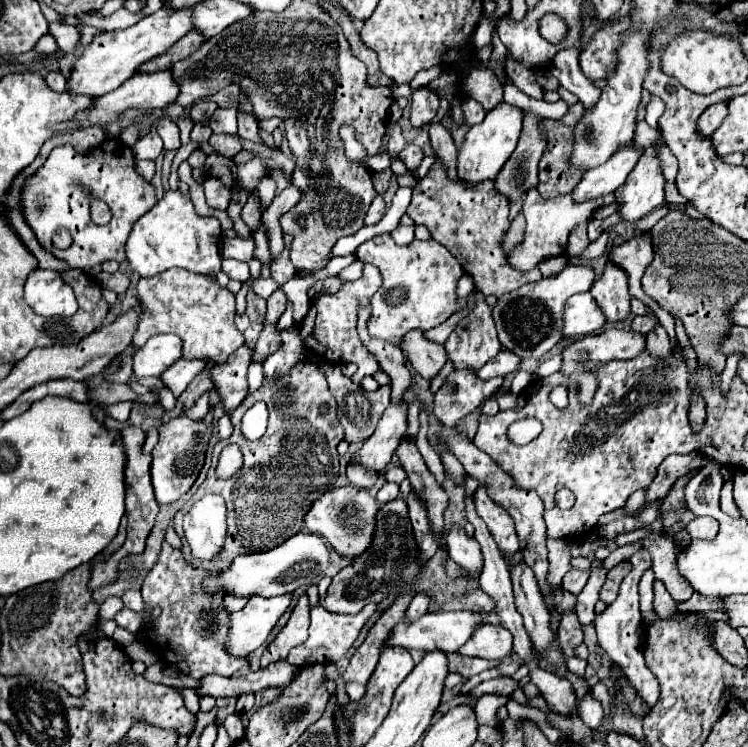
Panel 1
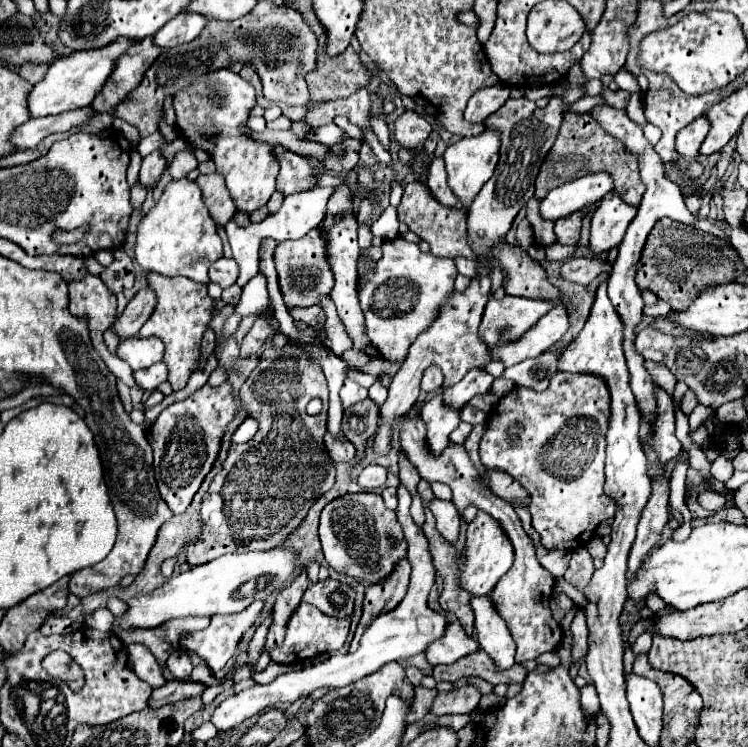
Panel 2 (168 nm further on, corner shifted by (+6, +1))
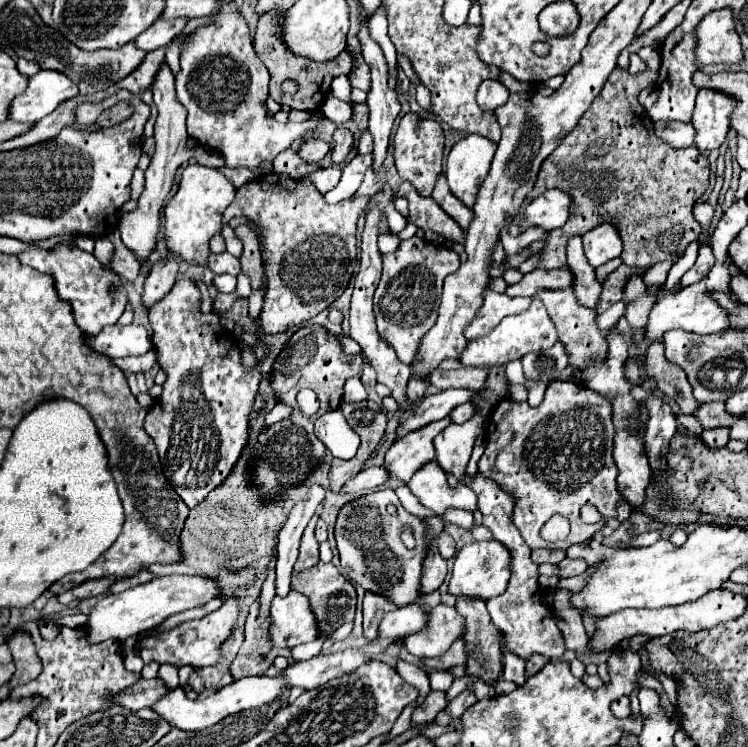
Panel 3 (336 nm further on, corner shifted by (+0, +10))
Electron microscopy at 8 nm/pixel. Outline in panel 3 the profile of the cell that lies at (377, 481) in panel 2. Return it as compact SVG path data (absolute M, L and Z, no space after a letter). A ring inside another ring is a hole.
M369 466L369 468L363 468L355 478L351 478L341 488L341 492L355 492L355 490L361 490L361 488L379 488L381 484L385 484L387 478L389 478L387 468L383 468L383 466Z

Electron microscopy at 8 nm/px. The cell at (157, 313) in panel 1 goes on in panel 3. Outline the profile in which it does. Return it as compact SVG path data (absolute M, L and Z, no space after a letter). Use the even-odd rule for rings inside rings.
M181 278L173 290L149 308L151 338L155 352L159 354L159 366L167 372L167 382L163 384L163 394L157 398L157 406L151 406L145 416L145 432L157 444L159 460L165 478L171 482L173 490L183 498L189 508L195 508L205 500L205 496L223 482L237 462L241 448L247 442L247 420L255 404L255 394L261 380L261 368L251 372L241 366L241 348L231 338L231 334L221 328L215 314L201 312L201 292L193 278Z

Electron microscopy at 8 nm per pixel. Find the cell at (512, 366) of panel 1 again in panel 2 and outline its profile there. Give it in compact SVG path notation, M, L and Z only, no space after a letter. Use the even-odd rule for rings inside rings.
M471 369L457 385L443 391L443 401L451 409L463 409L473 397L487 393L491 389L491 383L493 375L481 369Z

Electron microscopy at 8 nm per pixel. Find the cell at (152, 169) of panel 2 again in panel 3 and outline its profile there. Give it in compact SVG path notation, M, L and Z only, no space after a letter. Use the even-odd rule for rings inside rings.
M167 64L163 66L163 72L159 72L159 76L157 76L151 90L153 90L153 101L157 107L157 112L159 112L155 122L157 148L155 148L155 154L151 158L149 168L145 170L145 190L139 198L139 206L133 212L123 214L121 220L119 220L119 232L121 232L121 238L123 238L125 246L131 248L139 256L141 262L151 254L151 250L155 246L155 236L159 232L159 212L163 208L165 196L171 190L175 170L185 160L191 158L191 150L187 150L187 111L175 100L175 78L173 78Z

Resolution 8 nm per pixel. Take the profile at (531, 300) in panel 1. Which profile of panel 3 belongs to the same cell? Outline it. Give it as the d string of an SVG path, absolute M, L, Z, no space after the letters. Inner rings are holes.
M495 290L485 292L483 308L477 312L471 326L467 326L467 338L481 338L487 336L505 316L521 314L531 306L533 298L511 298L507 294L499 294Z

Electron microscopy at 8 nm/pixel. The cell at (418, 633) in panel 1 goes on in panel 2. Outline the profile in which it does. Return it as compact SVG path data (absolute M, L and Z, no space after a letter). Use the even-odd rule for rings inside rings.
M399 485L397 491L399 491L397 517L399 517L399 523L403 527L405 539L409 543L407 559L411 563L411 579L409 579L409 589L407 589L405 599L393 611L379 615L367 627L367 631L361 637L361 645L355 653L333 655L333 657L329 657L321 663L277 675L269 685L253 685L253 687L249 687L241 693L235 693L235 695L227 697L225 701L221 701L215 707L213 715L211 715L211 723L219 731L227 731L227 729L243 723L245 719L249 719L253 715L259 715L263 709L269 709L269 707L277 705L277 703L293 703L297 699L307 699L319 687L345 687L345 685L351 685L353 681L359 681L359 677L367 677L367 675L375 673L385 663L401 661L401 659L413 657L417 653L423 653L435 639L439 639L445 633L445 625L447 625L445 615L435 613L427 605L427 595L433 587L433 575L435 575L435 565L433 565L433 559L431 559L431 553L429 553L427 537L421 531L421 527L417 527L411 519L411 513L409 513L411 495L409 495L409 491L403 485Z

